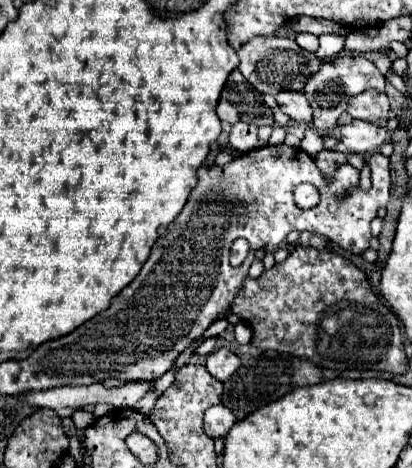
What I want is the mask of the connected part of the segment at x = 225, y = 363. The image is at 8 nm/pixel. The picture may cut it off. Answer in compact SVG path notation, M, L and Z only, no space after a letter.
M219 348L219 350L215 350L215 352L211 352L207 356L207 364L205 366L207 366L207 370L209 370L211 376L215 376L217 380L225 382L227 378L231 378L237 372L237 368L241 366L241 362L227 348Z

